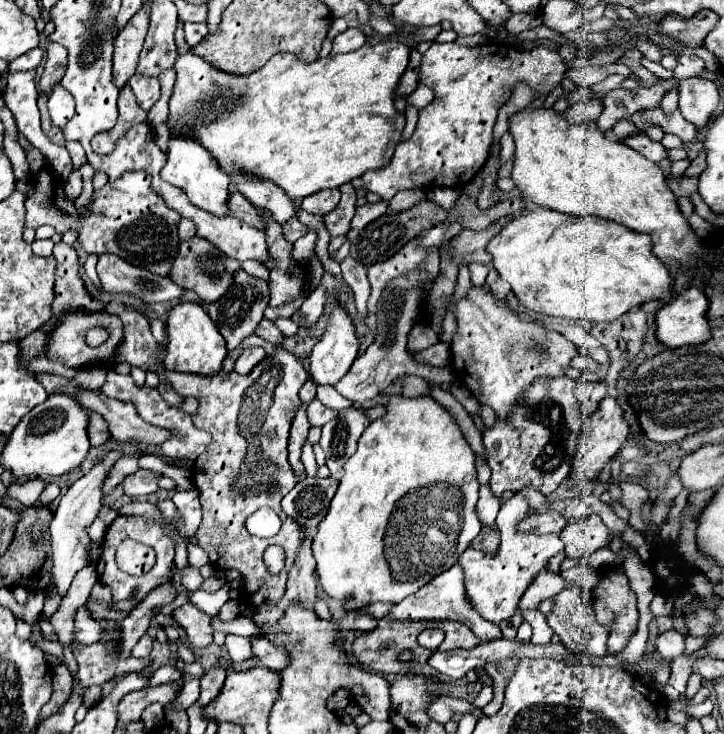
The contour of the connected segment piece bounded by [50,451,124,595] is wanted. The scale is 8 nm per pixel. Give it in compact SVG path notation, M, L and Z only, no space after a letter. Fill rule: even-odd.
M110 451L108 455L104 455L104 459L100 463L96 463L86 475L82 475L78 481L74 481L68 491L62 495L60 505L54 513L54 521L50 523L50 537L52 537L52 585L56 589L58 595L64 595L74 579L74 575L88 565L86 561L86 545L90 543L90 539L86 537L84 529L88 523L92 523L98 515L100 509L100 499L102 499L102 485L104 479L108 477L108 471L112 469L112 465L124 457L122 451Z

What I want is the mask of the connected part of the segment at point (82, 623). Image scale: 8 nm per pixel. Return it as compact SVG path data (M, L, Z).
M80 607L74 619L74 647L80 649L84 645L92 645L102 639L102 627L96 619L90 617L86 607Z

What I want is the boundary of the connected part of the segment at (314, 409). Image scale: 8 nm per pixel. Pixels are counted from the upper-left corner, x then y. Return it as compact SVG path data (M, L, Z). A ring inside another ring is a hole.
M316 397L310 401L310 405L308 405L308 419L310 419L310 425L324 425L328 419L334 419L334 417L338 417L338 412L334 411L334 409L328 409L328 407L324 407Z

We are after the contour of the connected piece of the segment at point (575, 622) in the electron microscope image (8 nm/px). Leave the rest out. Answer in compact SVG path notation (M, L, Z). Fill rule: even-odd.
M562 589L552 597L552 609L546 615L548 625L562 639L570 653L588 653L592 657L608 655L606 627L596 625L592 609L576 607L574 591Z

